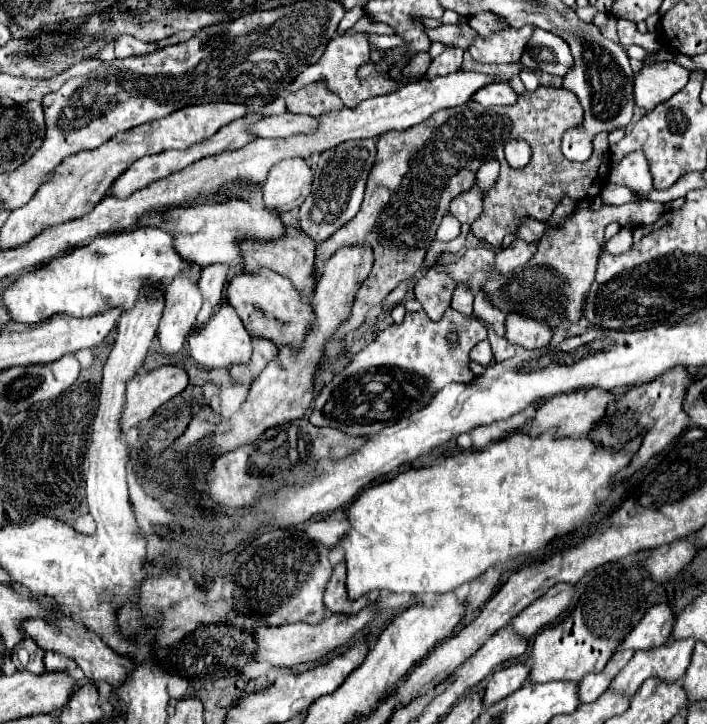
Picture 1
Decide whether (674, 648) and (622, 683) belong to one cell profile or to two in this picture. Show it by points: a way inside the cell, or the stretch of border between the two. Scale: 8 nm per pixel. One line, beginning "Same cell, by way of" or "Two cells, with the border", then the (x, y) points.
Same cell, by way of (634, 667), (628, 674)

